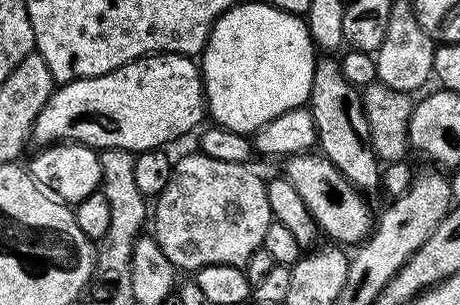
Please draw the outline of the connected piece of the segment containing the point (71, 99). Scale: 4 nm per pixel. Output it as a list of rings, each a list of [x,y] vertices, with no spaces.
[[[150,54],[146,58],[139,58],[130,64],[122,64],[122,68],[114,68],[114,72],[106,72],[102,76],[94,76],[93,78],[83,78],[82,80],[74,80],[57,85],[53,89],[50,100],[46,100],[46,104],[42,108],[42,112],[38,112],[38,120],[34,120],[34,128],[32,129],[31,141],[37,142],[37,147],[55,146],[57,142],[77,142],[83,146],[89,146],[91,150],[130,150],[139,152],[141,150],[158,150],[167,147],[167,142],[176,142],[183,134],[188,134],[203,118],[206,118],[206,99],[204,96],[204,80],[202,70],[199,65],[196,66],[191,57],[187,54]]]

